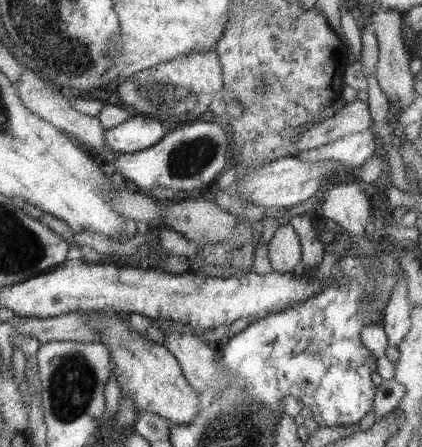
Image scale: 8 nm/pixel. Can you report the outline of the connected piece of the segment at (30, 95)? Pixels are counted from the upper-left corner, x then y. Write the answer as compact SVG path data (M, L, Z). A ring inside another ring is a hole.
M28 64L16 87L17 95L30 112L33 112L36 116L42 118L42 120L49 122L58 130L64 130L64 132L70 136L74 136L74 138L77 138L83 143L85 142L96 149L104 148L105 150L109 150L105 146L106 130L103 124L100 124L98 117L88 116L87 114L78 112L71 106L71 102L66 97L63 97L45 77L39 75L38 72L34 72Z

